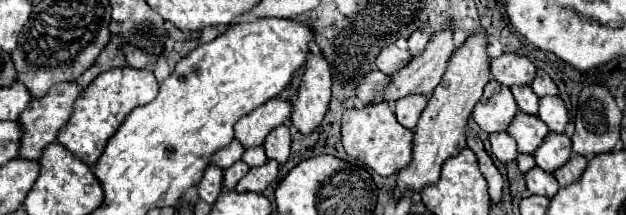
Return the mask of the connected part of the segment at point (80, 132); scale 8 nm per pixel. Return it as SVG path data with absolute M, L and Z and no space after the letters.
M125 66L125 68L115 68L99 74L99 78L95 78L95 82L91 82L91 86L77 100L75 112L69 124L65 126L65 130L59 132L57 142L63 144L69 152L73 152L87 166L93 166L101 158L107 140L115 134L115 130L129 116L129 112L153 100L157 90L159 90L159 82L151 70L143 70L143 68L137 70Z

